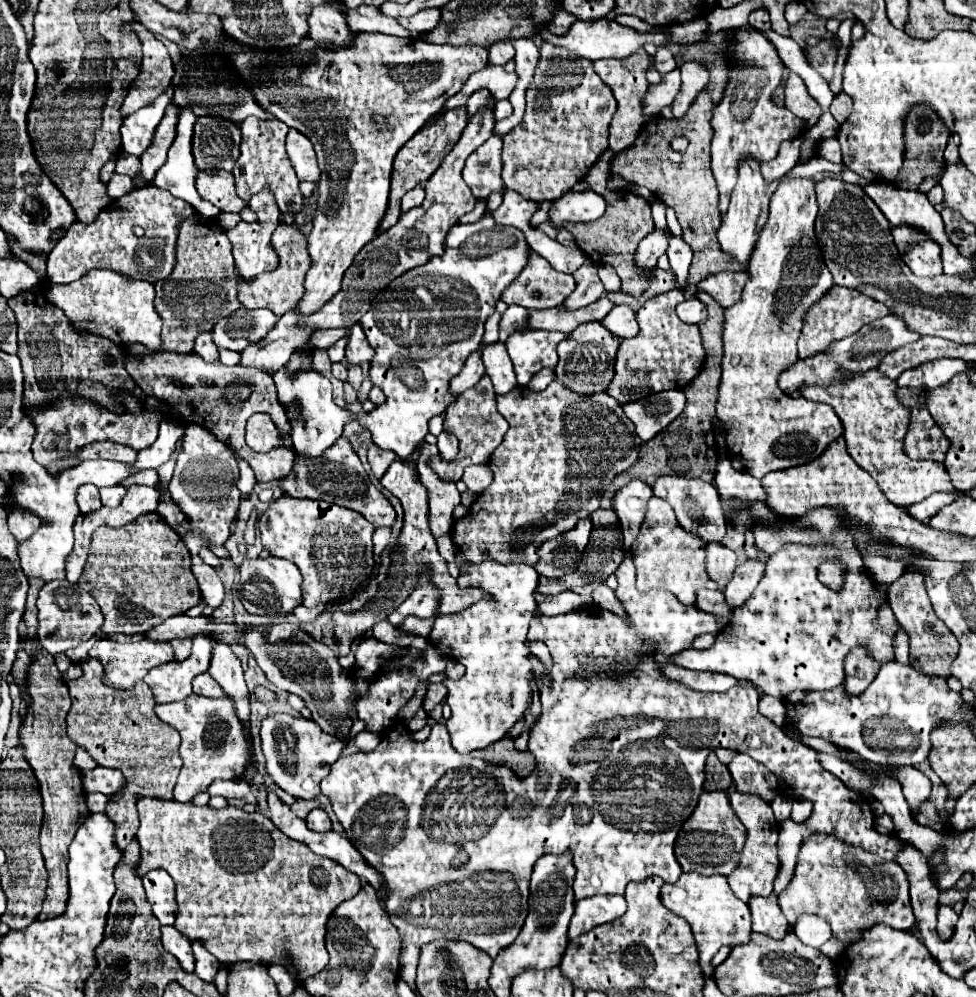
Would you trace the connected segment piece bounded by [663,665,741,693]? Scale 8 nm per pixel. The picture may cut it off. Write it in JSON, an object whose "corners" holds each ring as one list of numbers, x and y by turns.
{"corners":[[667,665,663,669,663,673,669,679,677,679,683,685,691,687,691,689,699,689,699,691,727,691,729,687,739,685,741,681,735,677,727,677,727,673,695,673,683,667,675,667,675,665]]}

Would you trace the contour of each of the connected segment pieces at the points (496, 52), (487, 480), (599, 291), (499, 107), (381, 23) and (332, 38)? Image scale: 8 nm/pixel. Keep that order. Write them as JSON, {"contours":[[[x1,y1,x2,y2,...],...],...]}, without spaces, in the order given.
{"contours":[[[499,41,489,47,489,63,491,65,505,65,515,57,515,49,509,41]],[[475,465,475,467,467,467,463,473,463,481,467,483,467,489,473,493,483,493,483,489,487,485,491,485,493,481,493,473,489,469,489,465]],[[587,259,587,261,573,273,573,277,575,277,577,287,575,287,575,291,567,297,567,301,563,303,567,309,577,309,577,307,589,305,589,303,593,303,595,299,599,299,599,297,605,293,603,283,601,283,601,279,599,279,599,275,597,275,597,265,595,265,591,259]],[[499,99,495,105,495,119,501,120,507,118,513,113,513,107,509,103,509,99]],[[345,7,347,13,347,23,351,25,351,31,381,31,381,33,389,33,389,35,399,35,399,37,417,37,415,33,403,31,401,25,397,25,395,19,391,17,383,17,377,13,377,7,357,7,357,9,349,9]],[[317,7,313,13,307,17,309,23,309,37,323,41,325,45,337,45,337,47,347,47,349,45,349,27,341,15,339,9,335,7]]]}

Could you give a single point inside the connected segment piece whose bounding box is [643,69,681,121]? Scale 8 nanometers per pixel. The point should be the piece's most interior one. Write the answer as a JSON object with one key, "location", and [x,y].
{"location":[659,96]}

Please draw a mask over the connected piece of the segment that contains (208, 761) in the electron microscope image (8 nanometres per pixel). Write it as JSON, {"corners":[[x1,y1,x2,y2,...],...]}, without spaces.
{"corners":[[193,693,179,703,155,705,155,713,181,735,179,753,183,767,175,785,175,801,191,801,193,795,205,791,215,779,243,779,243,769,247,769,247,757,253,757,253,747,235,717,235,705,231,705,227,697,209,699]]}

